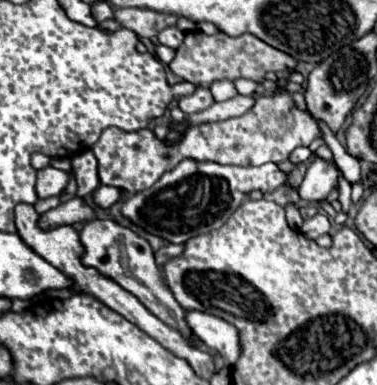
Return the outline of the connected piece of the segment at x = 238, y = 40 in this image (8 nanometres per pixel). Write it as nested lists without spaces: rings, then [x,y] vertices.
[[[194,30],[188,32],[182,46],[176,50],[174,60],[168,64],[168,68],[184,78],[186,82],[194,84],[194,86],[210,86],[216,80],[228,78],[228,80],[236,80],[236,78],[250,78],[254,82],[262,82],[266,72],[292,72],[296,68],[296,60],[272,46],[268,46],[266,42],[262,42],[260,38],[256,38],[254,34],[242,34],[242,36],[226,36],[224,32],[216,32],[212,36]]]

